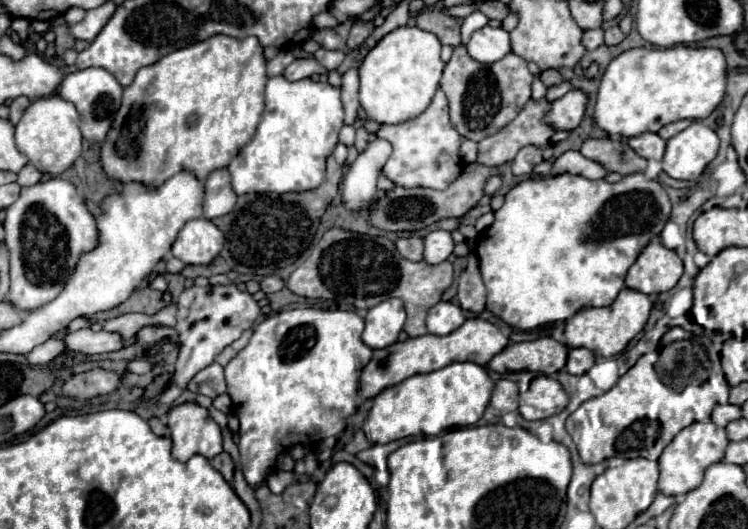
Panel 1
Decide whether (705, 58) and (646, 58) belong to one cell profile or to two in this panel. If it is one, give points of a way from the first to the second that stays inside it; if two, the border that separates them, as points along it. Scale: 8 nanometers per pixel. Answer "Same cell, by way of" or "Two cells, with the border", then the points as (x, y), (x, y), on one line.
Same cell, by way of (670, 75)

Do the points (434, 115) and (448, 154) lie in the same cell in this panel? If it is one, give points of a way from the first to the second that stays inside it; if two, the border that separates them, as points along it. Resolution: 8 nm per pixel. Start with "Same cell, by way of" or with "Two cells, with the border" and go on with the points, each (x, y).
Same cell, by way of (441, 135)

